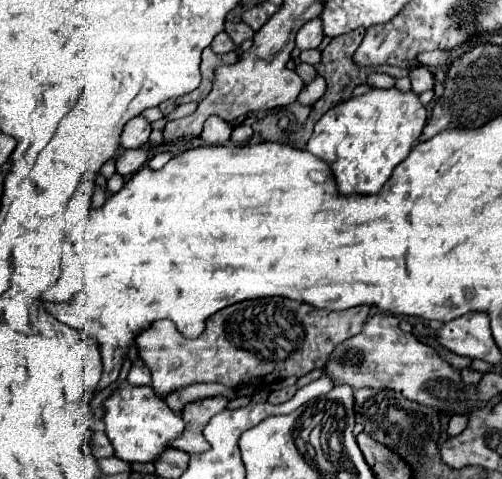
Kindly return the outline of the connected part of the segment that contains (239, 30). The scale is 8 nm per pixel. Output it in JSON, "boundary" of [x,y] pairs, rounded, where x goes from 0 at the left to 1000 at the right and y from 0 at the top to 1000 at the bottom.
{"boundary":[[[448,46],[448,67],[456,71],[456,79],[476,96],[484,84],[492,84],[492,79],[504,79],[504,63],[500,58],[492,58],[492,54],[484,54],[484,46],[476,46],[476,50],[464,50],[464,46]]]}

